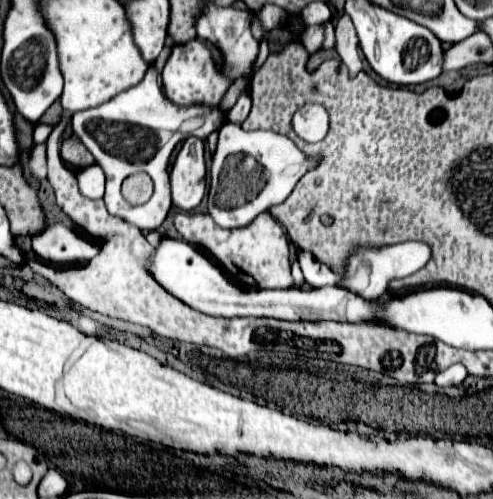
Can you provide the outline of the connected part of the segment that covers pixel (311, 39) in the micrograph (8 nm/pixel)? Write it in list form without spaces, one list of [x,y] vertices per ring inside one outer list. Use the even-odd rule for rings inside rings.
[[[324,24],[308,26],[304,30],[304,46],[308,54],[316,54],[318,50],[322,50],[322,42],[324,42]]]

